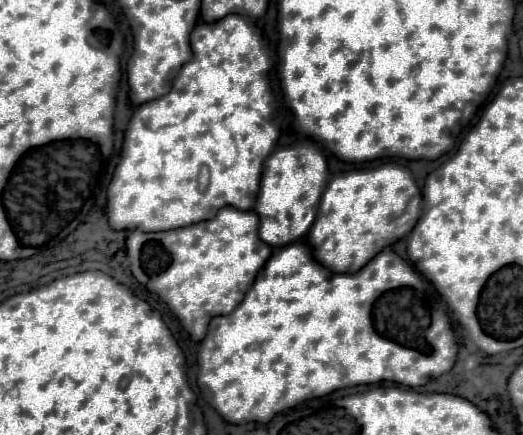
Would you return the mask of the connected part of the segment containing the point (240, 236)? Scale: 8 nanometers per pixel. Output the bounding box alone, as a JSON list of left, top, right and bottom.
[127,208,271,340]

